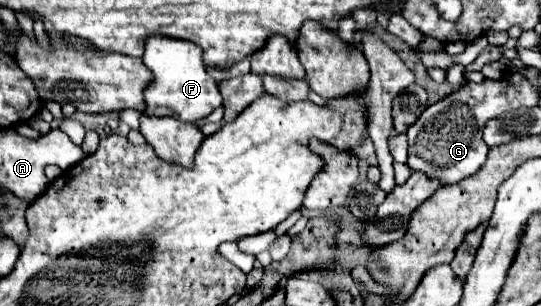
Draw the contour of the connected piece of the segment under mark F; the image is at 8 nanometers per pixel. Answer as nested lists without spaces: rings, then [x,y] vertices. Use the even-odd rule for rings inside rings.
[[[153,34],[145,40],[143,64],[155,74],[155,80],[145,90],[149,112],[163,110],[181,122],[197,122],[223,104],[217,82],[207,74],[201,54],[201,48],[187,40],[161,34]]]

